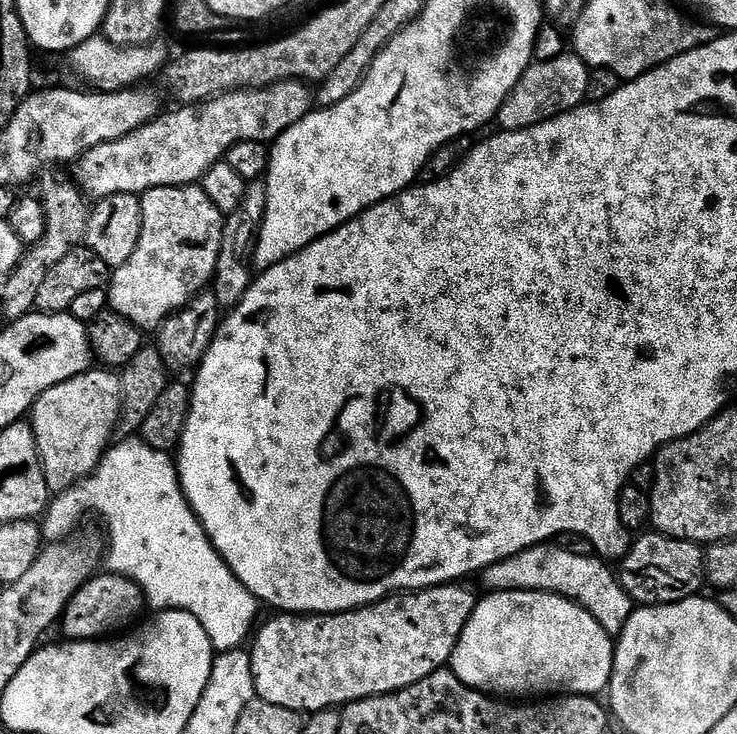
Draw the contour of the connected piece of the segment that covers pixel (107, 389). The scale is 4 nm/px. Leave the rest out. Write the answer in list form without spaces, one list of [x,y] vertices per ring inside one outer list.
[[[89,370],[80,376],[70,378],[58,386],[43,392],[36,399],[30,413],[32,432],[36,436],[36,445],[40,455],[40,465],[46,474],[48,491],[52,494],[66,492],[81,480],[95,472],[100,460],[108,451],[116,436],[116,425],[120,423],[120,378],[112,370]]]

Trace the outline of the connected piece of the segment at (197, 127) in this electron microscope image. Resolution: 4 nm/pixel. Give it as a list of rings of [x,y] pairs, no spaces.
[[[286,80],[283,82],[277,82],[269,84],[267,88],[257,88],[255,90],[237,90],[235,92],[229,92],[222,96],[217,96],[211,100],[203,101],[199,104],[193,104],[191,106],[180,106],[177,107],[177,112],[172,112],[169,116],[163,116],[163,114],[157,115],[151,122],[144,123],[138,130],[134,130],[129,136],[124,136],[120,140],[114,142],[106,142],[105,144],[99,144],[94,146],[90,151],[85,152],[83,156],[79,157],[78,163],[75,165],[76,168],[76,180],[74,184],[77,189],[85,197],[88,198],[103,198],[106,196],[113,196],[114,194],[130,194],[131,196],[140,196],[145,192],[154,190],[155,188],[177,188],[183,184],[195,184],[203,181],[207,177],[209,170],[215,164],[221,163],[227,157],[228,152],[238,142],[262,142],[268,144],[277,140],[282,133],[286,131],[290,126],[294,126],[298,123],[301,118],[307,116],[310,109],[314,104],[314,96],[311,91],[307,92],[303,83]]]

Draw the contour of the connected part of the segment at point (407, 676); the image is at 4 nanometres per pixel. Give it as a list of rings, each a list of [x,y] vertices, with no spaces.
[[[451,583],[415,594],[393,594],[353,612],[277,615],[277,620],[255,633],[256,645],[250,648],[257,697],[274,702],[274,706],[286,706],[286,710],[311,714],[354,700],[386,696],[441,671],[451,661],[458,638],[478,603],[477,597],[460,587],[464,586]]]

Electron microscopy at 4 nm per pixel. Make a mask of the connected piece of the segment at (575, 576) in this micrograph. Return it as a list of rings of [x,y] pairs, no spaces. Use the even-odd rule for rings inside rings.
[[[556,542],[536,544],[521,552],[491,564],[482,573],[489,593],[493,592],[549,592],[572,600],[595,618],[610,634],[618,634],[634,611],[634,601],[620,585],[617,573],[612,572],[603,559],[595,555],[583,556],[568,548],[559,548]],[[608,567],[608,568],[607,568]]]

